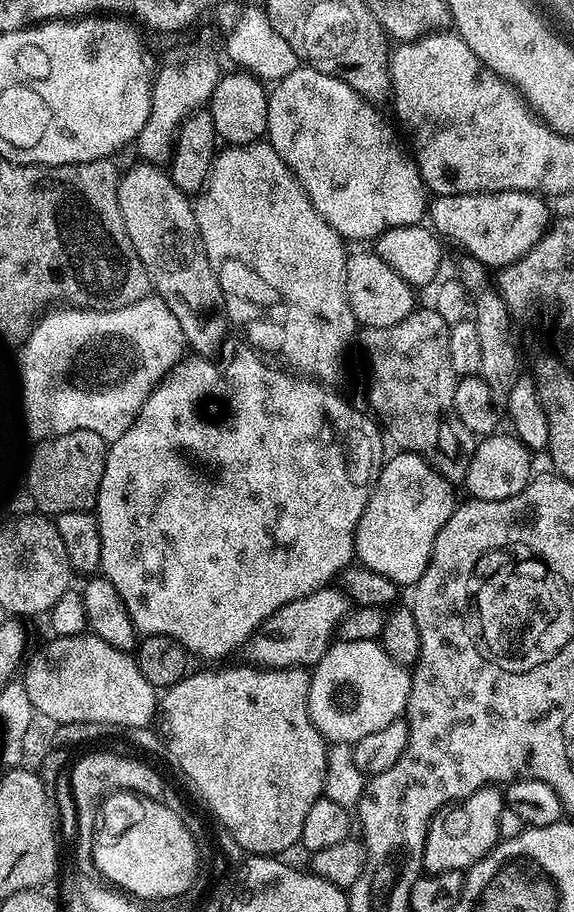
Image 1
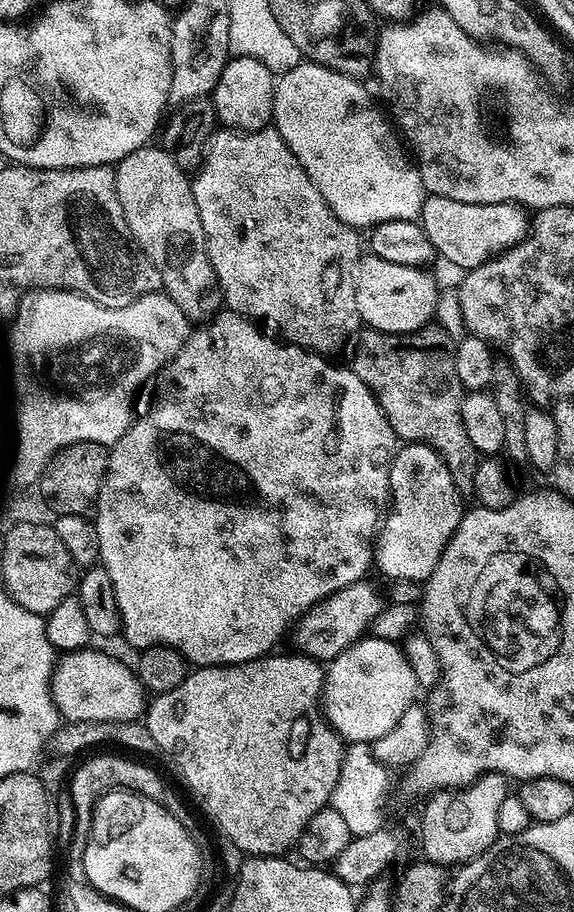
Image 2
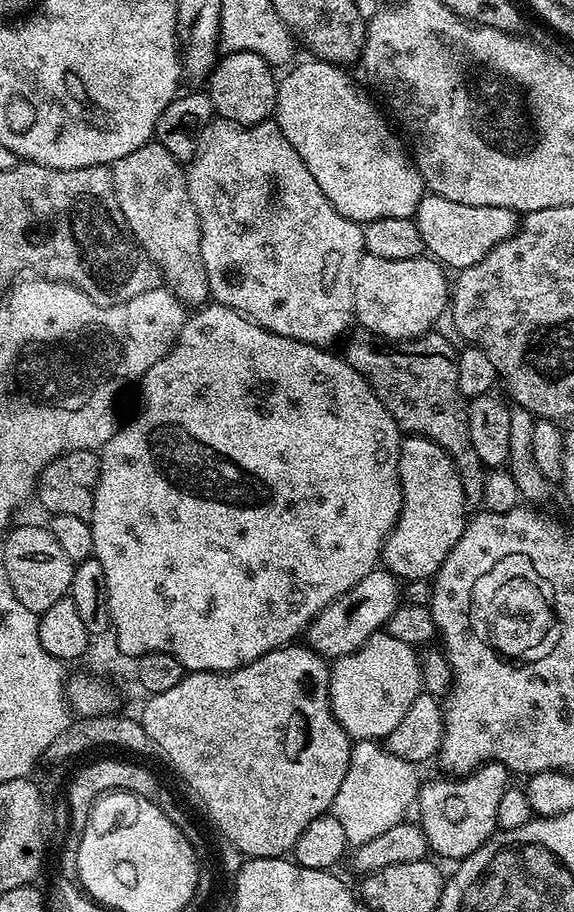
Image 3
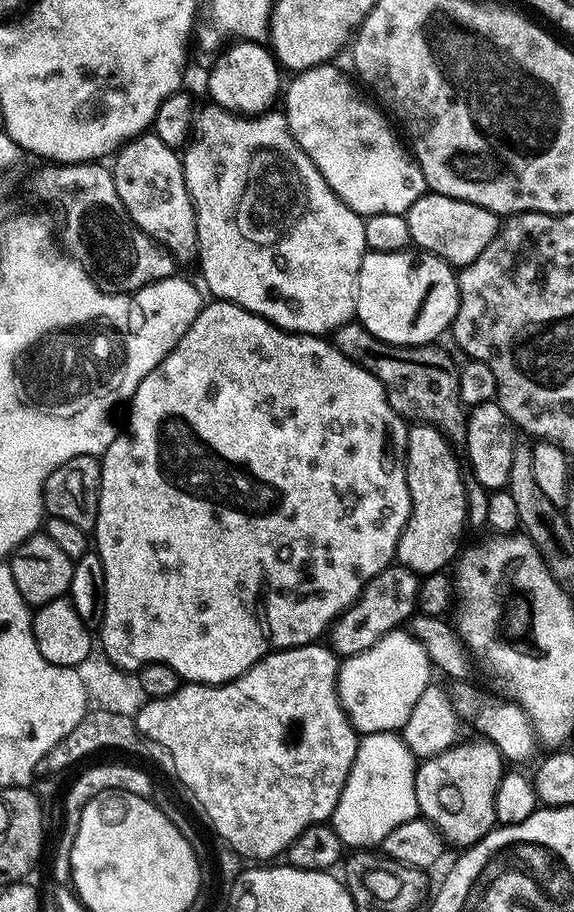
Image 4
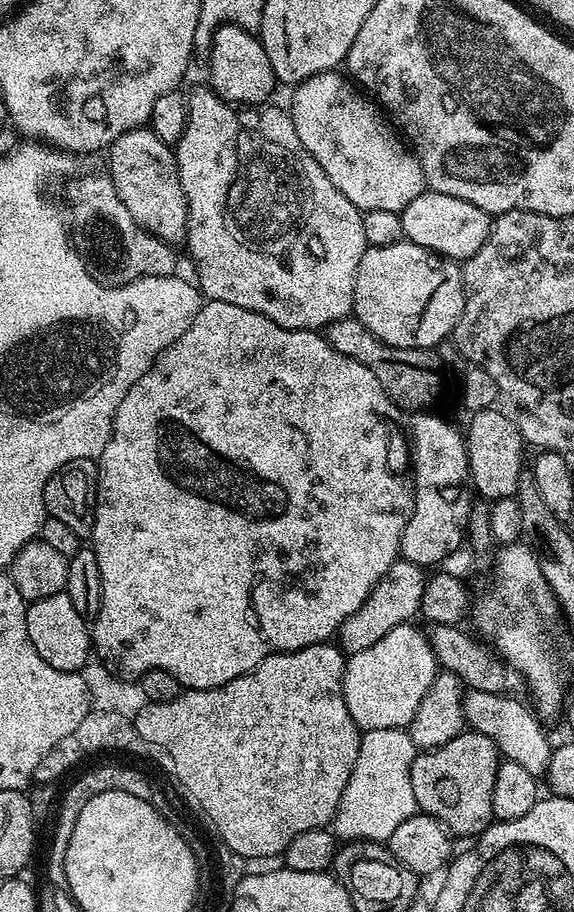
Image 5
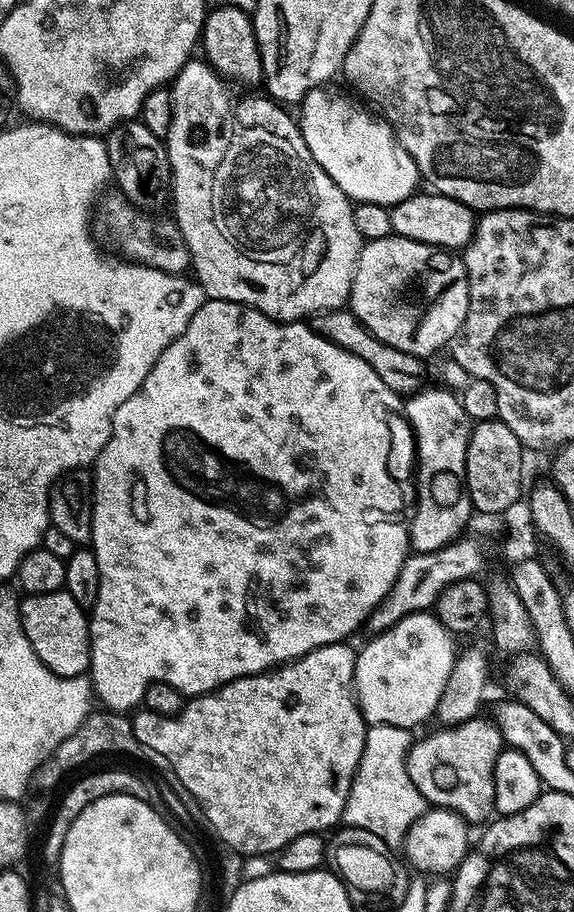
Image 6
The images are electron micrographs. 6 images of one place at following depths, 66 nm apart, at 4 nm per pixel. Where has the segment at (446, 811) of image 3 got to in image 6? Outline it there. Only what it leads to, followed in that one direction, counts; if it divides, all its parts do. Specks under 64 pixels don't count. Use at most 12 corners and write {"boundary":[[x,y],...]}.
{"boundary":[[488,718],[417,739],[410,782],[469,825],[494,812],[506,747]]}

